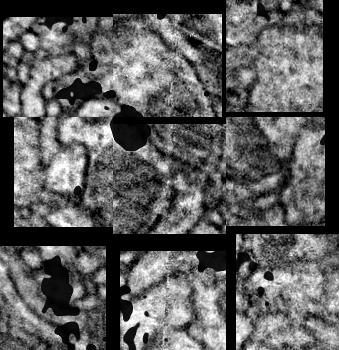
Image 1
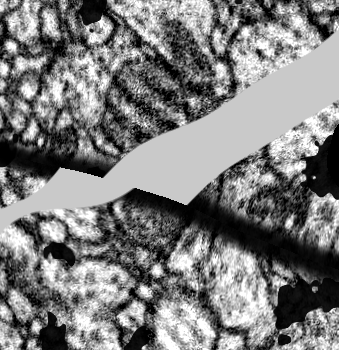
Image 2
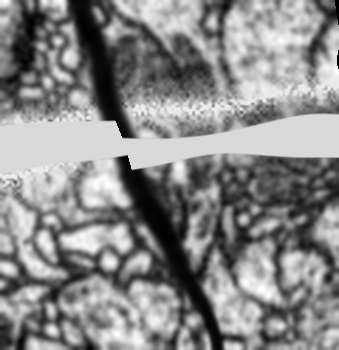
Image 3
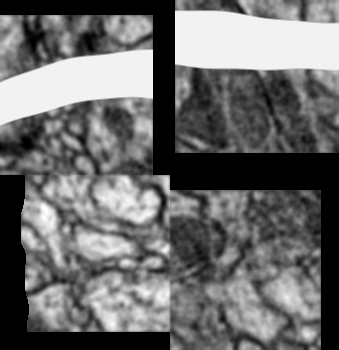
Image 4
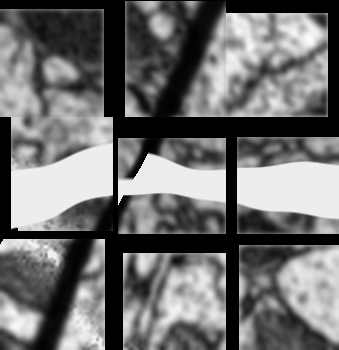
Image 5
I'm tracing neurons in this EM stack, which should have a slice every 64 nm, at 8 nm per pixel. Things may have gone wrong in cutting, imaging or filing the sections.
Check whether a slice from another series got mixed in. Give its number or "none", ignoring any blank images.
5

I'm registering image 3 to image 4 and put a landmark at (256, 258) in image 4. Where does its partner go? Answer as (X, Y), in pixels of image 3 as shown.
(230, 239)

